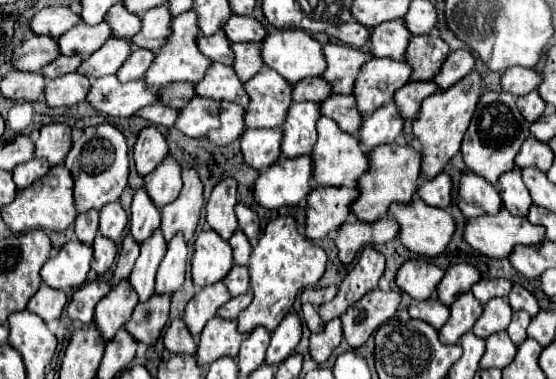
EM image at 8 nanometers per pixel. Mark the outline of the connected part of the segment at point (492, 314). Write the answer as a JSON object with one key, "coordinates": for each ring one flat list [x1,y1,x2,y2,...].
{"coordinates":[[494,298,488,304,484,304,482,316,476,320,472,332,480,338,488,338,496,332,502,332,508,328,512,318,512,308,504,298]]}

